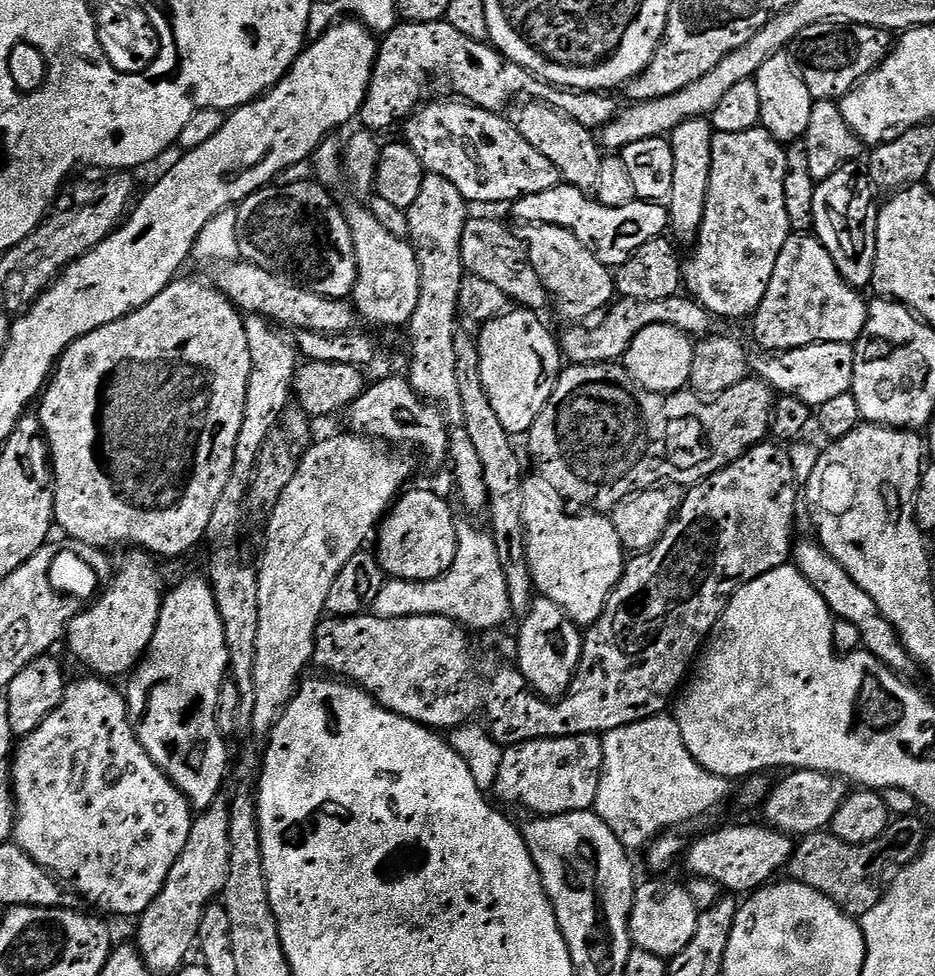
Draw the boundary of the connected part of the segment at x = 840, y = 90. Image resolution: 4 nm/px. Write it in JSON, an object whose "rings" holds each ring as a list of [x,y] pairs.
{"rings":[[[847,22],[815,24],[802,30],[794,41],[794,63],[813,101],[842,98],[865,80],[888,57],[894,44],[888,36],[885,29]]]}

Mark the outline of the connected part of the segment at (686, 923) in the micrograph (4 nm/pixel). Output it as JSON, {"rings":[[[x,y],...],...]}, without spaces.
{"rings":[[[652,878],[639,885],[636,896],[632,899],[632,913],[628,916],[628,925],[633,945],[642,950],[650,950],[665,958],[680,953],[694,938],[694,930],[698,926],[701,909],[696,907],[694,898],[689,894],[683,883],[675,884],[668,878]]]}

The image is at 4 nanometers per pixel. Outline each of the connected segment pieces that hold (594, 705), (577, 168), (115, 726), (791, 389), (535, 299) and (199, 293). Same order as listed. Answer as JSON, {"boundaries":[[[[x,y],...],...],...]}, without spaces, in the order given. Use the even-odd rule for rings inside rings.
{"boundaries":[[[[761,442],[752,447],[746,454],[742,454],[730,466],[718,470],[713,476],[706,477],[705,480],[698,484],[693,484],[687,489],[688,493],[683,493],[680,507],[675,517],[668,521],[668,528],[662,534],[662,538],[653,548],[633,555],[625,563],[624,573],[620,581],[614,586],[602,614],[593,624],[587,625],[583,633],[584,645],[582,646],[582,658],[578,662],[578,670],[572,679],[572,685],[568,687],[568,693],[553,702],[543,699],[532,687],[526,682],[519,668],[509,666],[509,668],[500,668],[493,676],[483,676],[480,673],[480,664],[476,661],[476,656],[472,653],[472,640],[469,629],[464,625],[451,620],[445,616],[407,616],[406,618],[382,618],[375,614],[365,614],[363,616],[345,616],[343,618],[324,618],[321,619],[318,630],[316,631],[316,645],[312,659],[315,667],[325,668],[325,673],[331,674],[336,678],[343,678],[351,682],[364,691],[369,692],[376,701],[386,710],[390,710],[399,716],[410,718],[414,722],[423,724],[425,728],[433,730],[451,730],[458,728],[462,724],[475,721],[476,715],[481,712],[488,721],[486,727],[492,733],[501,746],[511,746],[521,744],[527,740],[545,740],[546,738],[566,738],[567,736],[594,736],[603,734],[610,730],[618,730],[622,726],[630,726],[639,720],[649,720],[651,716],[659,716],[665,711],[668,699],[672,695],[677,695],[678,689],[685,683],[698,653],[703,649],[707,639],[712,635],[712,629],[720,621],[720,615],[723,614],[724,608],[728,605],[728,600],[738,591],[742,585],[749,584],[754,578],[766,574],[770,570],[782,567],[783,564],[789,563],[790,557],[794,552],[794,535],[792,536],[792,519],[796,516],[796,484],[798,477],[792,457],[787,447],[779,443]]],[[[528,102],[517,116],[514,116],[516,129],[542,154],[542,158],[550,158],[550,162],[560,172],[563,183],[573,184],[575,188],[592,190],[599,182],[599,170],[602,169],[602,148],[594,137],[593,129],[582,126],[571,120],[556,108],[549,108],[539,102]]],[[[88,678],[92,680],[76,680],[67,685],[60,705],[28,736],[23,737],[15,745],[14,755],[10,760],[12,770],[12,786],[16,797],[16,827],[14,843],[34,862],[47,868],[54,876],[65,882],[70,882],[81,897],[88,896],[92,904],[97,904],[104,912],[113,912],[116,916],[132,916],[138,918],[158,898],[178,854],[186,850],[186,842],[192,833],[194,809],[188,799],[180,794],[179,789],[163,770],[150,758],[150,754],[136,737],[136,729],[128,715],[128,701],[125,693],[115,688],[115,683],[104,678]]],[[[811,344],[789,352],[765,355],[765,360],[757,368],[755,365],[754,372],[759,379],[772,387],[773,393],[796,396],[809,406],[818,406],[822,402],[830,402],[830,398],[838,398],[838,394],[852,391],[855,357],[856,349],[851,344]]],[[[469,219],[462,234],[460,257],[465,269],[471,275],[486,278],[486,282],[498,286],[498,290],[502,290],[508,295],[509,301],[529,310],[541,310],[540,308],[546,307],[547,304],[549,307],[548,291],[542,286],[538,274],[534,274],[534,270],[530,266],[528,250],[524,247],[524,241],[515,231],[507,232],[498,221]]],[[[177,278],[162,290],[162,294],[158,294],[158,298],[146,302],[146,306],[78,338],[64,351],[38,400],[42,436],[45,441],[48,439],[52,468],[56,471],[54,524],[59,531],[61,528],[70,539],[76,540],[77,545],[112,550],[115,544],[128,543],[133,549],[145,550],[156,558],[180,556],[207,537],[214,506],[218,506],[218,498],[222,498],[234,466],[234,446],[246,410],[246,386],[250,382],[252,363],[244,321],[240,309],[235,308],[211,283]]]]}

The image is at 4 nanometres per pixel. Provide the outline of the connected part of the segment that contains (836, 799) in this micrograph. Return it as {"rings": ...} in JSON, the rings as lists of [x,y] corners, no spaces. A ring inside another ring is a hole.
{"rings":[[[805,768],[789,771],[785,776],[788,776],[785,780],[780,780],[777,784],[775,781],[771,785],[768,799],[762,805],[767,827],[787,832],[793,838],[803,838],[812,832],[827,829],[834,814],[838,814],[838,806],[842,806],[842,802],[848,797],[849,781]]]}

